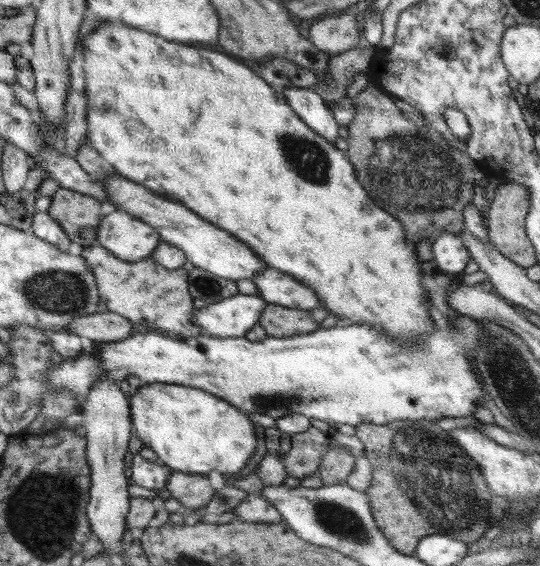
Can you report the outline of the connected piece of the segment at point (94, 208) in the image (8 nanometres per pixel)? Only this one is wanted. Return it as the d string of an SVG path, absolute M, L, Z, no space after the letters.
M60 187L46 211L64 229L71 242L80 246L96 243L96 232L106 208L91 196Z

